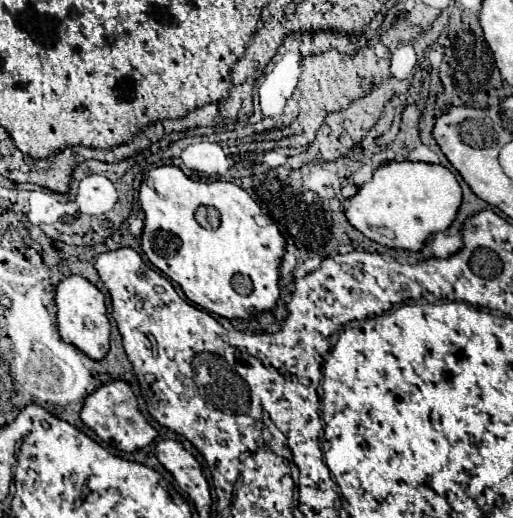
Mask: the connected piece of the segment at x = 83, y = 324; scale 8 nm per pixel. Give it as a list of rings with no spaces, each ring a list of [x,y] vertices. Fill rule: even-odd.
[[[70,275],[62,279],[56,287],[56,305],[58,305],[58,331],[60,337],[78,347],[82,353],[86,353],[90,359],[104,359],[108,353],[108,341],[110,341],[110,323],[106,317],[106,303],[104,293],[92,285],[82,275]]]

